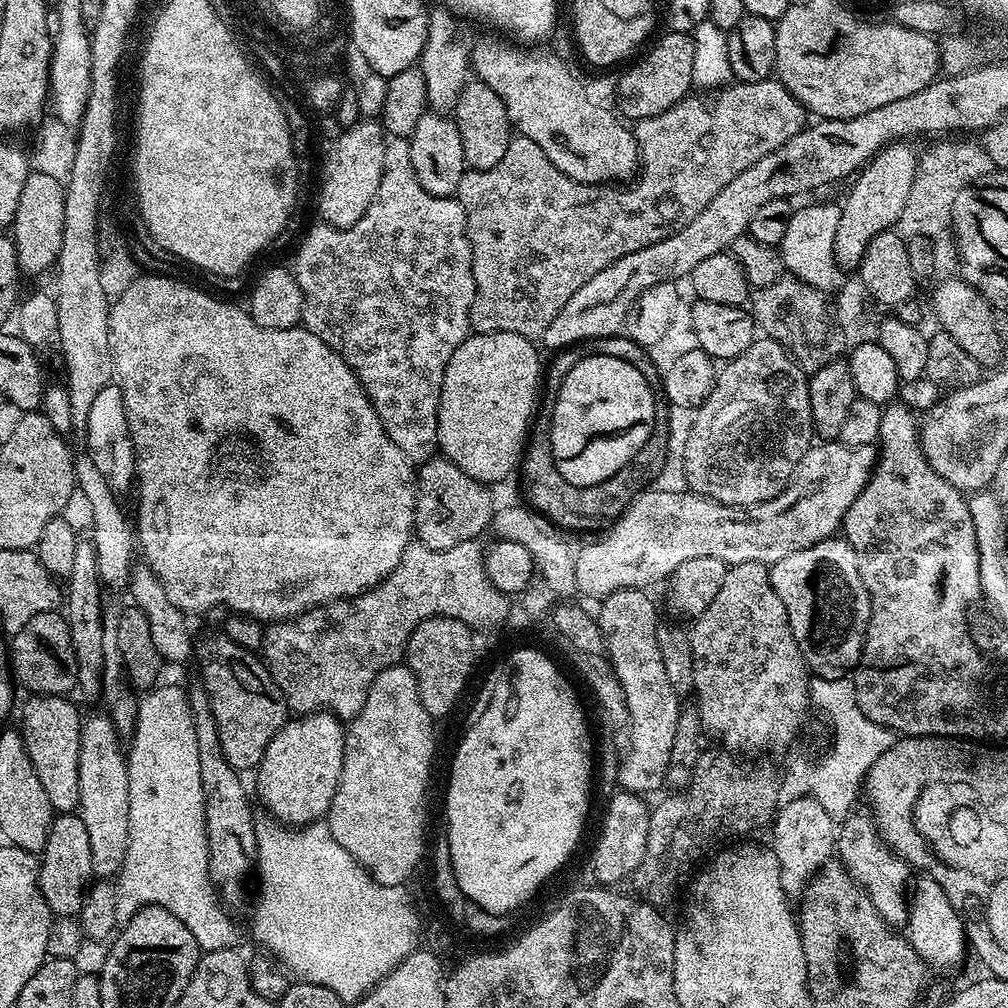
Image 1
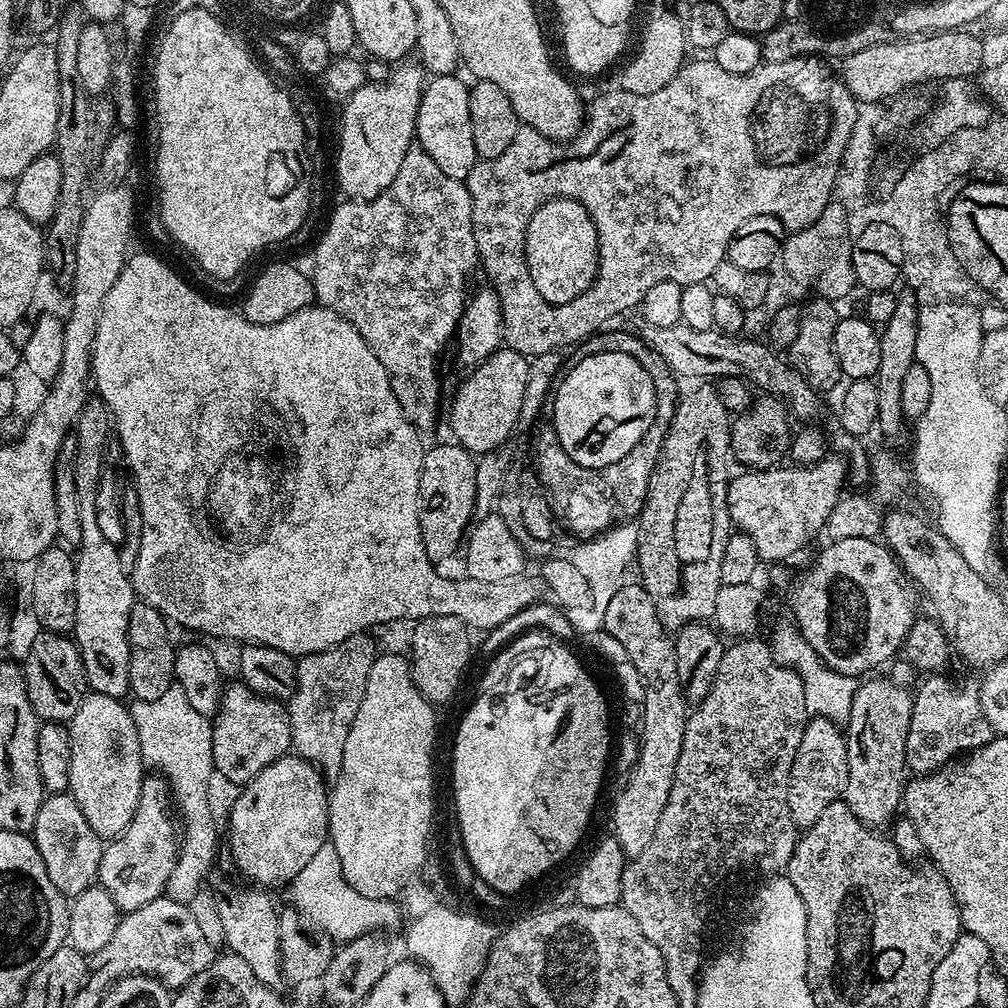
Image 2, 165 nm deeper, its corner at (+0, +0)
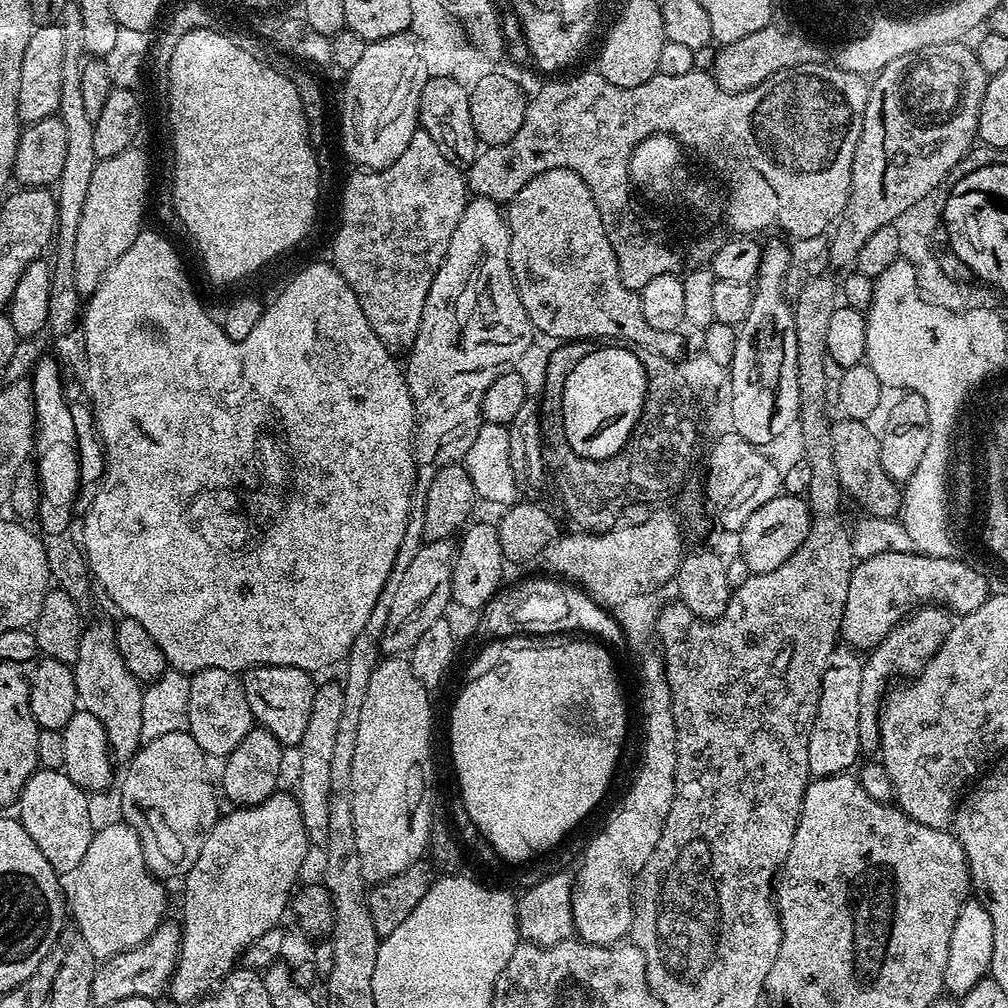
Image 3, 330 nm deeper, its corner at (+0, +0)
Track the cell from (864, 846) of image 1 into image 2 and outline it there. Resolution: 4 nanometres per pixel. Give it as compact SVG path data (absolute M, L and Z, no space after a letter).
M880 675L865 679L854 694L853 708L846 721L848 781L842 797L862 823L877 830L883 829L883 824L891 825L902 808L906 783L906 738L914 699L911 687L908 689L896 680Z

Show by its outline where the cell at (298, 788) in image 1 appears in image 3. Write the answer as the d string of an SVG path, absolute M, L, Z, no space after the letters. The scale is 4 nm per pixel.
M278 790L261 804L249 808L233 807L228 811L217 819L210 834L206 834L198 862L194 862L182 880L184 922L180 932L180 957L177 958L170 985L170 995L180 1004L191 1005L201 996L207 996L237 967L243 952L252 942L281 923L279 920L283 918L284 912L286 916L290 908L292 883L310 851L306 826L302 822L302 810L295 795L287 796L284 790Z

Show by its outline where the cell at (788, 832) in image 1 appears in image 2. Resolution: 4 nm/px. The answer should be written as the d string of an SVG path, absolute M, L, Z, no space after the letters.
M812 716L806 730L802 734L802 742L798 746L798 754L794 754L794 766L790 766L790 786L788 787L788 801L792 817L797 829L803 830L814 826L818 822L818 814L823 814L830 802L841 799L848 781L848 742L841 725L825 717Z

